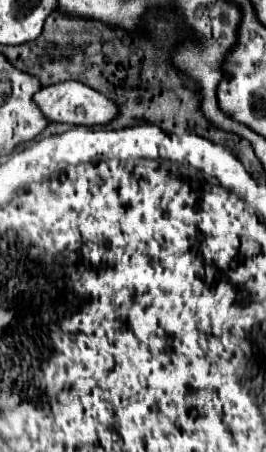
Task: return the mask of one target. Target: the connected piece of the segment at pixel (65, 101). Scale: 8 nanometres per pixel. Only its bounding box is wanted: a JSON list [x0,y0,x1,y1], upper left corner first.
[33,81,117,125]

